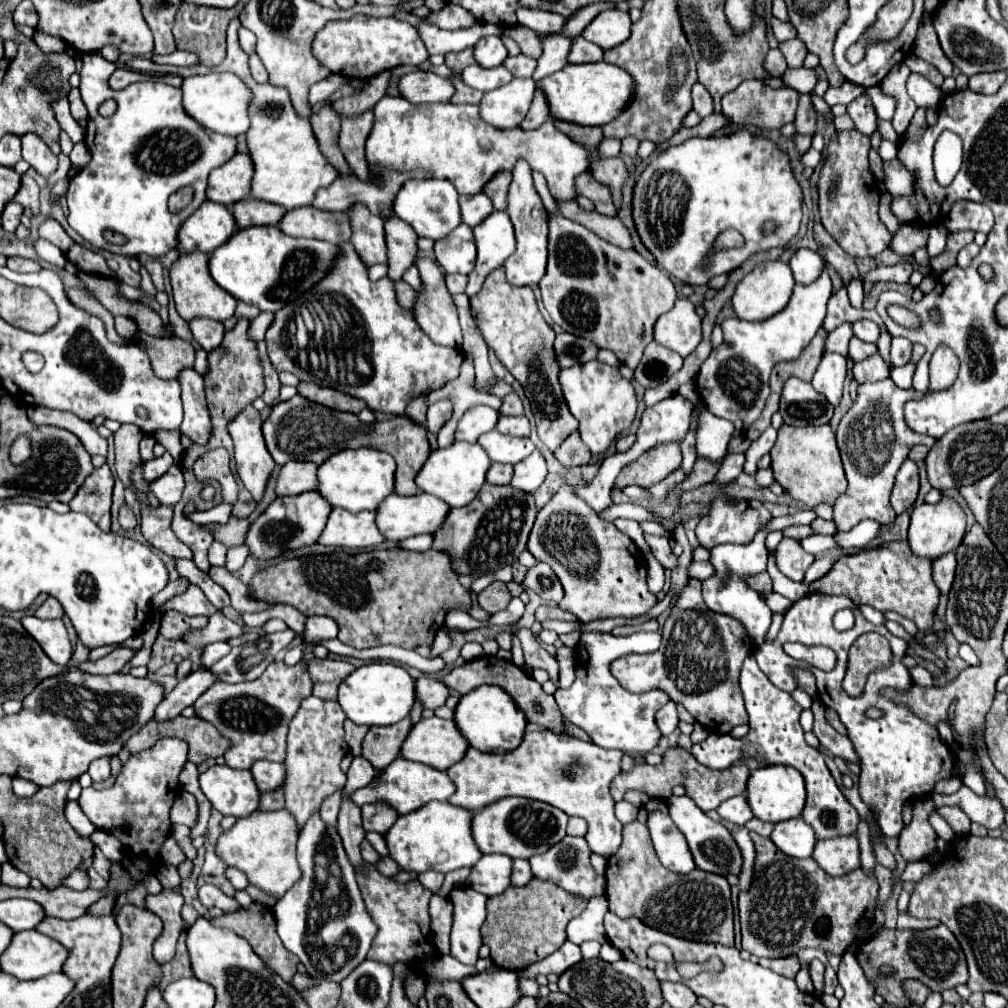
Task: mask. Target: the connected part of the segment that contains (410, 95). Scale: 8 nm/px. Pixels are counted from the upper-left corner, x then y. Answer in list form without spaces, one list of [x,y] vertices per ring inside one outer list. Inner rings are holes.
[[[412,72],[402,76],[400,94],[414,104],[426,102],[448,102],[454,96],[454,84],[448,78],[436,76],[434,72]]]

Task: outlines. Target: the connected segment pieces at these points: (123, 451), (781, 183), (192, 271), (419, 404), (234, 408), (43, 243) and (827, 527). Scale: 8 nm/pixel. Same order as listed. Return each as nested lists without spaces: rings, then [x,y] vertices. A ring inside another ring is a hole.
[[[122,424],[120,430],[114,434],[114,446],[116,446],[116,472],[120,480],[132,488],[130,484],[130,472],[140,462],[139,443],[142,440],[142,430],[132,424]]]
[[[740,130],[728,136],[696,136],[682,142],[680,146],[670,146],[664,154],[654,158],[636,182],[632,212],[638,234],[646,248],[656,256],[658,264],[678,280],[696,286],[708,284],[708,280],[718,274],[730,274],[748,256],[760,250],[786,246],[798,234],[802,202],[802,186],[792,172],[790,156],[784,154],[770,138],[754,136],[748,130]],[[766,220],[772,220],[778,226],[776,232],[770,236],[762,234],[762,224]],[[728,228],[736,228],[744,236],[746,244],[742,248],[716,250],[714,242],[718,234]]]
[[[194,250],[194,252],[188,252],[188,254],[180,254],[178,260],[170,268],[170,282],[172,282],[172,290],[174,290],[176,310],[184,320],[192,320],[196,316],[204,316],[204,318],[212,318],[212,320],[224,322],[226,318],[230,318],[234,314],[236,300],[232,298],[232,294],[222,290],[212,280],[210,270],[208,270],[208,256],[204,252]]]
[[[426,396],[414,398],[414,402],[410,402],[408,408],[406,408],[406,416],[408,416],[414,424],[426,428],[426,408],[428,408],[428,406],[426,406]]]
[[[242,318],[230,332],[224,334],[222,344],[208,354],[210,372],[204,376],[206,398],[208,398],[210,416],[212,416],[212,442],[214,442],[214,448],[228,450],[230,464],[234,462],[234,446],[232,446],[232,438],[228,434],[228,424],[248,404],[252,404],[256,398],[260,398],[264,392],[264,372],[262,372],[262,364],[258,358],[256,342],[248,336],[248,328],[250,328],[250,320]]]
[[[40,238],[40,240],[34,244],[34,248],[36,248],[36,252],[38,252],[40,258],[44,258],[44,260],[56,264],[56,266],[64,266],[64,264],[66,264],[66,256],[64,256],[62,250],[56,248],[52,242]]]
[[[816,518],[812,522],[812,528],[814,528],[816,534],[828,534],[828,536],[834,536],[838,532],[834,520],[822,520],[822,518]]]

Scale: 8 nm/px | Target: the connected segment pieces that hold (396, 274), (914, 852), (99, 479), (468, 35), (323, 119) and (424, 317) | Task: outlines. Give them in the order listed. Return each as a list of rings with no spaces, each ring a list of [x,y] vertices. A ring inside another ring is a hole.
[[[390,216],[384,222],[384,230],[388,246],[388,278],[396,282],[402,280],[402,274],[414,264],[414,258],[418,254],[418,236],[414,228],[398,216]]]
[[[920,798],[914,802],[914,818],[904,828],[904,832],[898,836],[898,848],[902,848],[902,858],[906,862],[922,860],[930,854],[932,848],[936,848],[936,832],[928,822],[930,812],[934,810],[932,798]]]
[[[108,466],[96,468],[86,482],[80,486],[76,496],[70,500],[70,510],[84,512],[90,516],[104,532],[110,530],[110,498],[112,498],[114,476]]]
[[[420,22],[416,24],[418,36],[424,42],[428,54],[448,54],[448,52],[460,52],[468,46],[474,46],[484,36],[500,36],[502,26],[488,24],[488,22],[476,22],[470,30],[442,30],[434,24]]]
[[[326,104],[316,114],[310,116],[312,130],[316,134],[316,140],[320,144],[322,154],[328,158],[328,162],[340,172],[340,176],[346,176],[350,172],[340,148],[338,148],[338,132],[340,132],[340,116],[332,108],[332,104]]]
[[[416,258],[416,266],[418,266],[418,272],[420,272],[420,278],[422,278],[422,290],[416,292],[412,312],[414,312],[414,318],[420,326],[420,330],[434,344],[460,348],[462,346],[462,332],[460,332],[460,326],[458,326],[458,310],[456,310],[456,304],[454,304],[450,292],[446,290],[444,272],[440,270],[440,266],[432,258]]]

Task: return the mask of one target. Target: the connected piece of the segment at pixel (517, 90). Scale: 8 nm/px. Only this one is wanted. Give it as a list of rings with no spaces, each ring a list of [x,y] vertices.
[[[514,78],[512,82],[486,92],[480,102],[480,114],[498,128],[516,128],[526,118],[536,84],[530,78]]]

